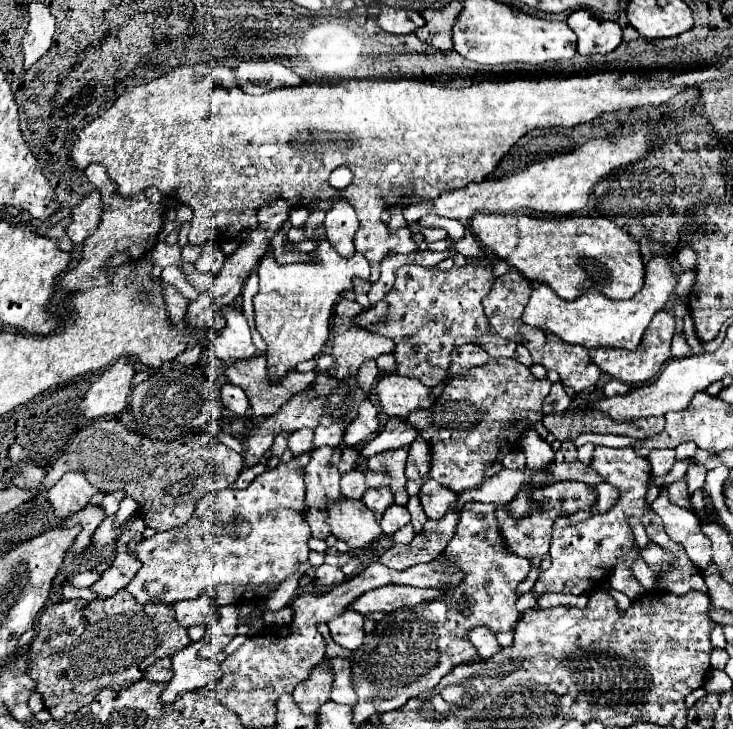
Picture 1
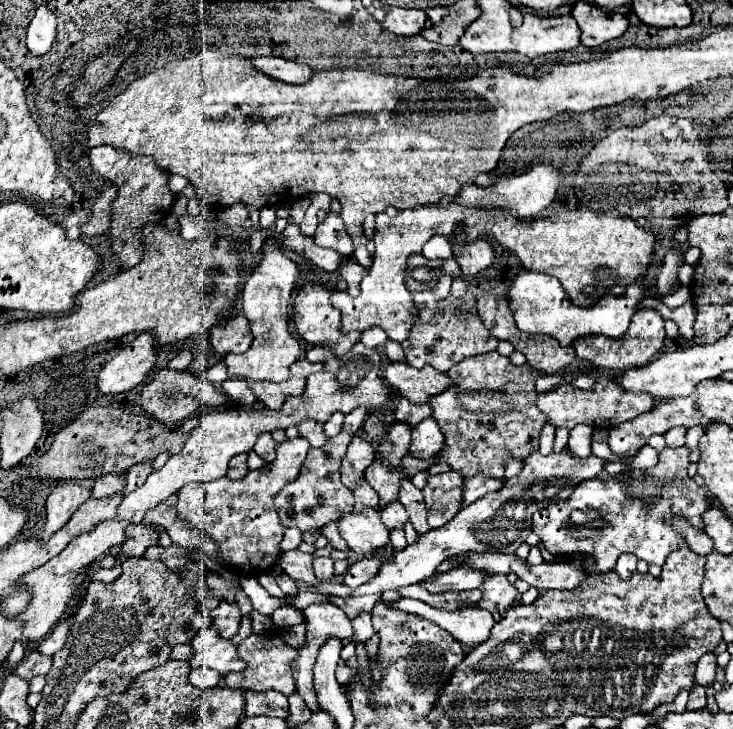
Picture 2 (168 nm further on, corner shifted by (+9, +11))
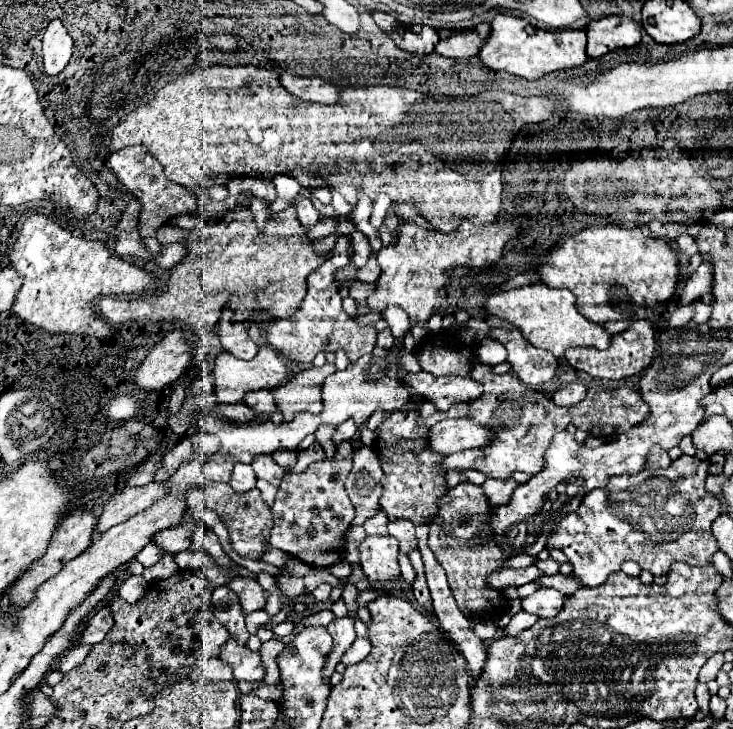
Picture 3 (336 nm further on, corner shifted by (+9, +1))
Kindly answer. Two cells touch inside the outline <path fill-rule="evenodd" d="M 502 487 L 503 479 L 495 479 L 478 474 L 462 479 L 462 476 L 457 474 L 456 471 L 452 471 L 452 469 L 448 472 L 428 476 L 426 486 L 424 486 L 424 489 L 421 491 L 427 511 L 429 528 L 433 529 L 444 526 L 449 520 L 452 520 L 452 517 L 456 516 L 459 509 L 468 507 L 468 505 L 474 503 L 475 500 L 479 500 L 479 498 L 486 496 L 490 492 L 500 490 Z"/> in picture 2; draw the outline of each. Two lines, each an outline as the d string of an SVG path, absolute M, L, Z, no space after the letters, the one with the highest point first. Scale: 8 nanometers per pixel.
M449 470L428 476L422 489L429 528L444 526L459 511L464 479L456 471Z
M486 475L469 476L462 485L462 498L459 509L464 509L489 494L503 487L503 479L495 479Z

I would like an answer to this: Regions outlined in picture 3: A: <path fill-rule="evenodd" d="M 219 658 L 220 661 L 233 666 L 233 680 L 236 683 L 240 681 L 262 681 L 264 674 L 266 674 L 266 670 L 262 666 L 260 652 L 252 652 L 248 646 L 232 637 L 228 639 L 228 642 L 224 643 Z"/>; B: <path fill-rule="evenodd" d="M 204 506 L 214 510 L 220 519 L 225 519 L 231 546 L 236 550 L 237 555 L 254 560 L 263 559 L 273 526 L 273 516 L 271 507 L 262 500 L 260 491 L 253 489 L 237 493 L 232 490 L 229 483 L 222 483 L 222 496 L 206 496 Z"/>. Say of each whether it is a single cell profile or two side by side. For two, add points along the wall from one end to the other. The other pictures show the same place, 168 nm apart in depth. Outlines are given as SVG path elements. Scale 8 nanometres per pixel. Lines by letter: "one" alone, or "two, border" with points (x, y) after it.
A: one
B: one

